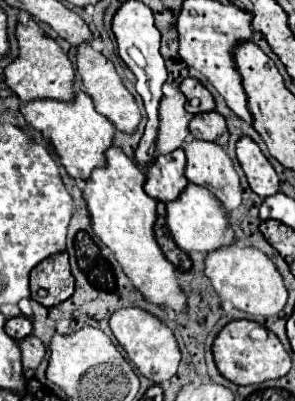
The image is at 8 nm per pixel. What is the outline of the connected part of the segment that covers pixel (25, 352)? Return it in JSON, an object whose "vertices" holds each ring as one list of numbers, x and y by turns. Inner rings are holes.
{"vertices":[[28,336,28,338,20,340,18,346,22,350,22,364,24,364,24,368,36,370,38,364,44,360,44,354,46,354,46,346,42,344,42,340,36,338,36,336]]}

